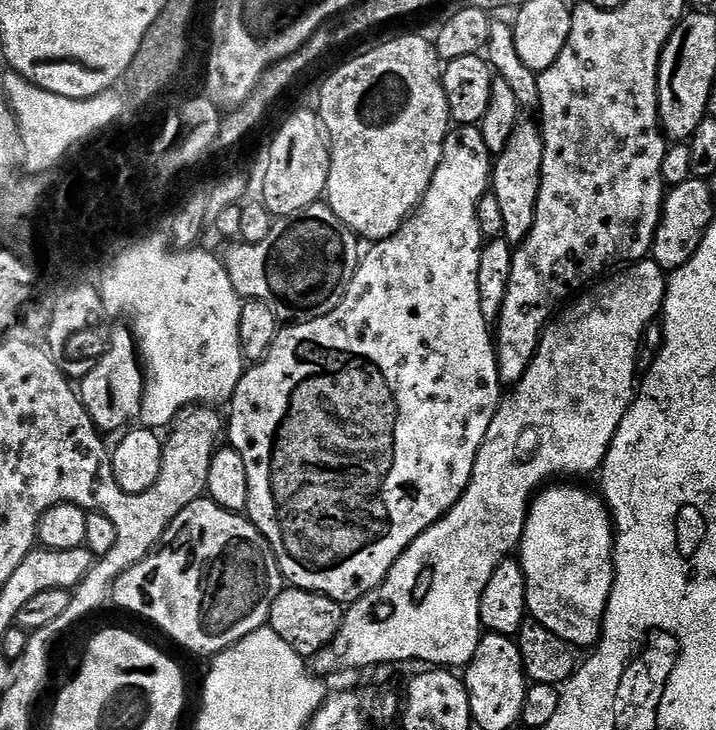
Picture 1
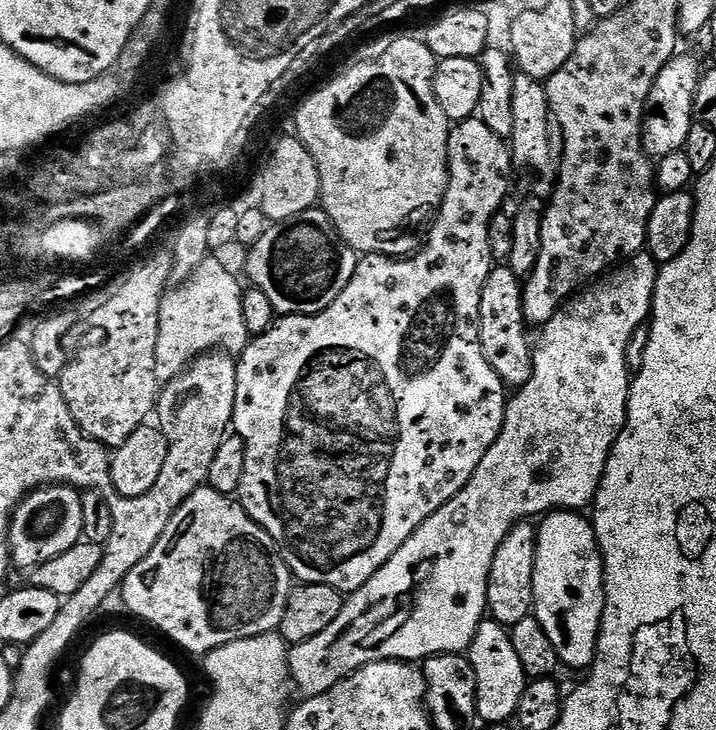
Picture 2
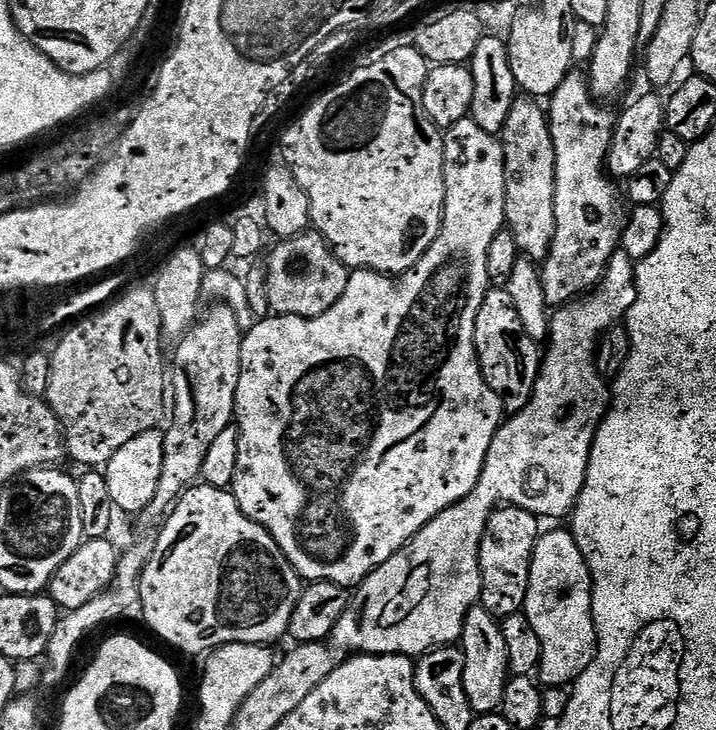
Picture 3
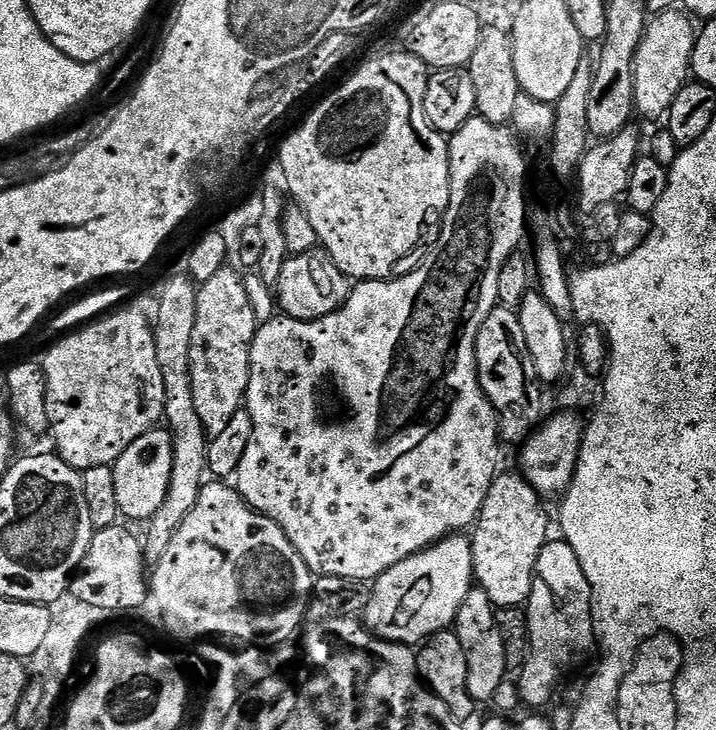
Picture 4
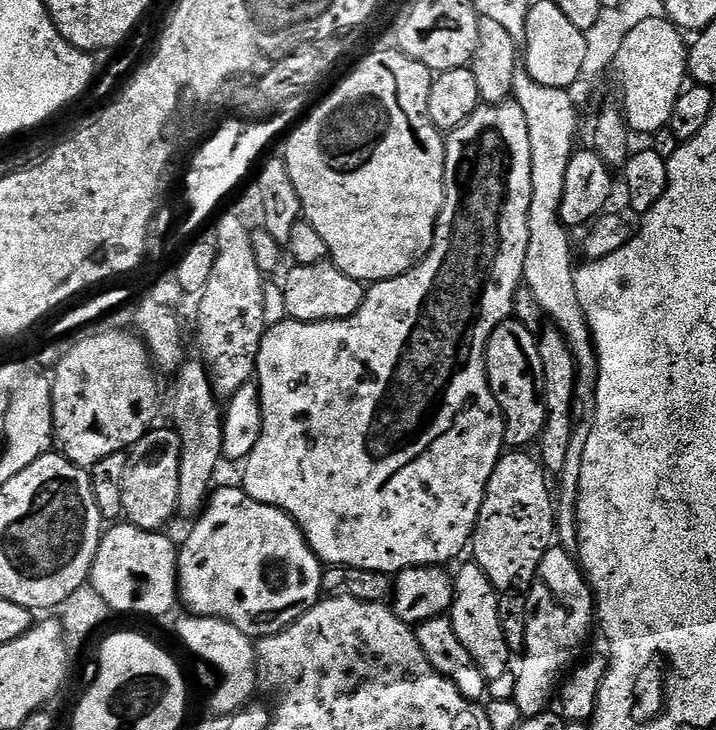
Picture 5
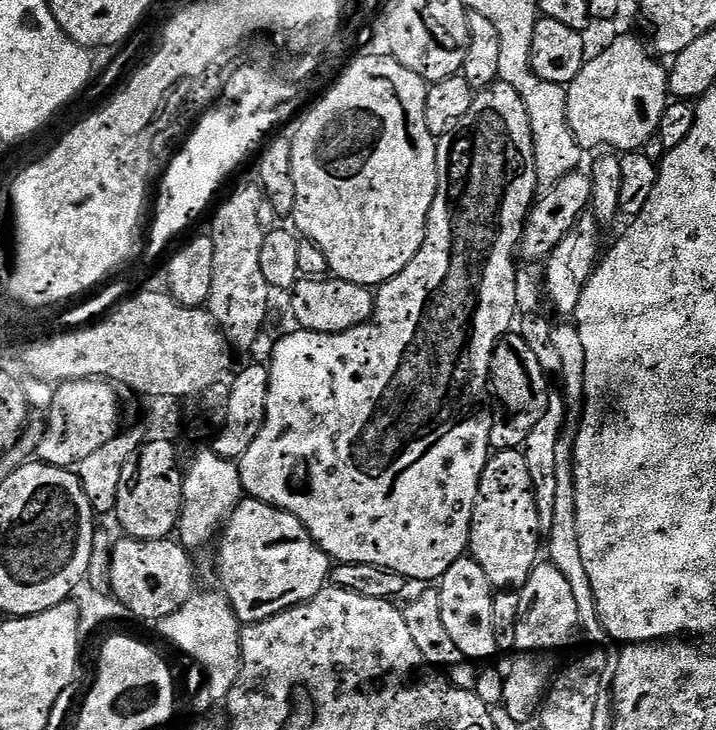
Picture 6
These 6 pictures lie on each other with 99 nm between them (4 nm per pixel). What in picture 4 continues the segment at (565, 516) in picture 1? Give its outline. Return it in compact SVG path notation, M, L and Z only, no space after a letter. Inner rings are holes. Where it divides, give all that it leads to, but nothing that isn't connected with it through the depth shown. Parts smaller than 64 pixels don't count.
M562 538L549 539L536 563L536 576L532 579L532 593L526 605L528 613L528 643L530 655L524 667L519 669L520 696L529 704L529 709L540 710L543 704L552 700L552 687L560 680L560 671L567 664L575 662L579 656L593 651L596 644L596 631L592 625L592 591L590 582L586 582L586 574L578 562L578 554Z

